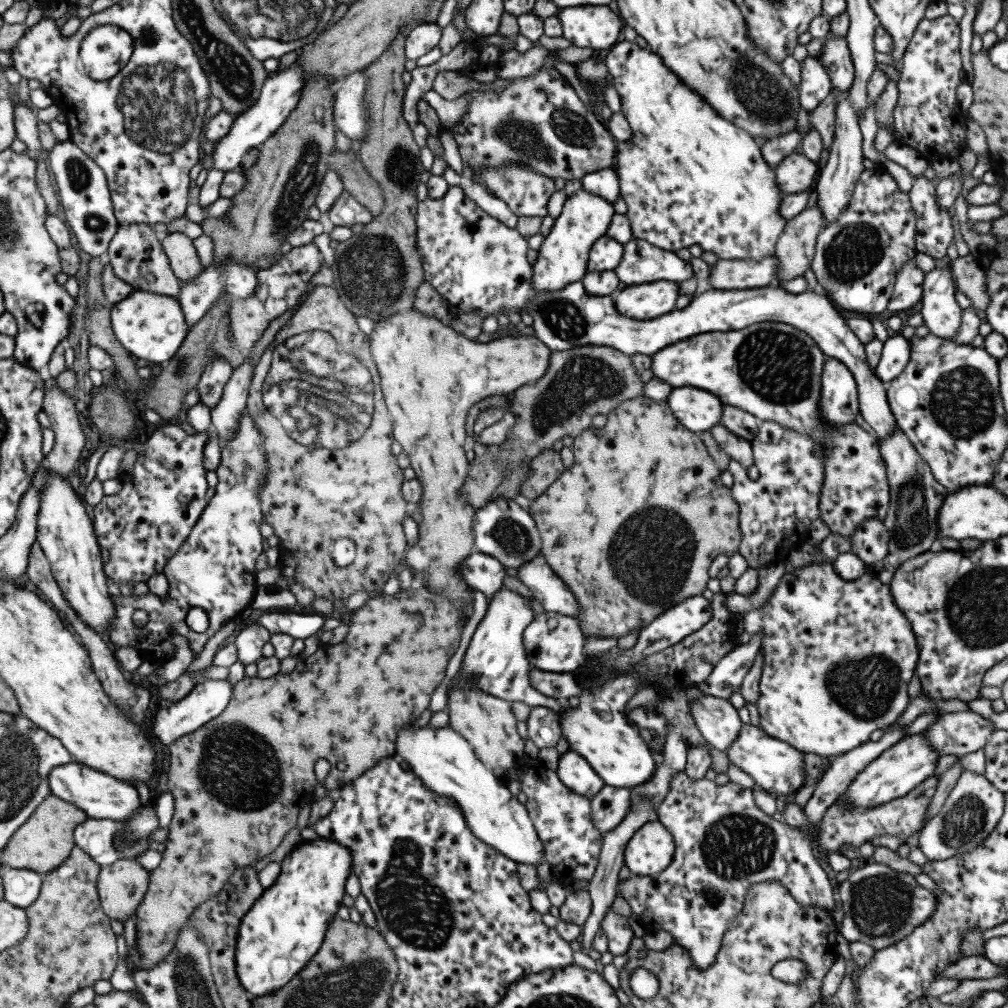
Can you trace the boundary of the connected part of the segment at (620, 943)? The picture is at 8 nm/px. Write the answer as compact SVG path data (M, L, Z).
M612 909L604 916L601 930L605 932L608 939L608 952L614 957L632 953L630 945L634 934L630 928L627 918L619 916Z

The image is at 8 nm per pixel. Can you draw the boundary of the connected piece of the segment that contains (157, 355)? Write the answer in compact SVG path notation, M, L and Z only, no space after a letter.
M133 291L124 300L112 304L111 327L120 344L132 355L161 363L170 360L177 353L191 326L185 321L181 304L176 297L148 291Z

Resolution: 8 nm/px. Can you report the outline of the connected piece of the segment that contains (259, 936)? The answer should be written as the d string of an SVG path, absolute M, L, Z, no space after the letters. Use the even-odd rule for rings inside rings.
M318 837L313 841L301 841L298 845L290 851L283 861L281 862L281 870L280 875L274 882L274 885L265 890L265 892L258 898L258 901L250 908L250 911L244 916L242 919L235 951L235 960L236 960L236 972L241 982L241 985L244 987L244 990L250 997L263 997L267 994L272 994L275 990L281 989L287 982L292 980L292 977L296 976L314 957L314 954L318 953L318 950L322 946L322 942L324 942L324 938L326 938L326 931L330 927L332 920L334 920L337 915L337 911L342 906L342 898L346 894L345 884L346 880L350 876L353 865L353 856L351 850L344 845L341 845L337 840L333 838L324 838Z

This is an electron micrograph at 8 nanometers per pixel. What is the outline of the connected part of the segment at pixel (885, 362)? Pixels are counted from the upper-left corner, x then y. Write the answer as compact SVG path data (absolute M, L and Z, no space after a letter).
M891 333L883 342L879 363L876 365L876 376L887 385L899 374L902 374L910 358L909 340L900 333Z

